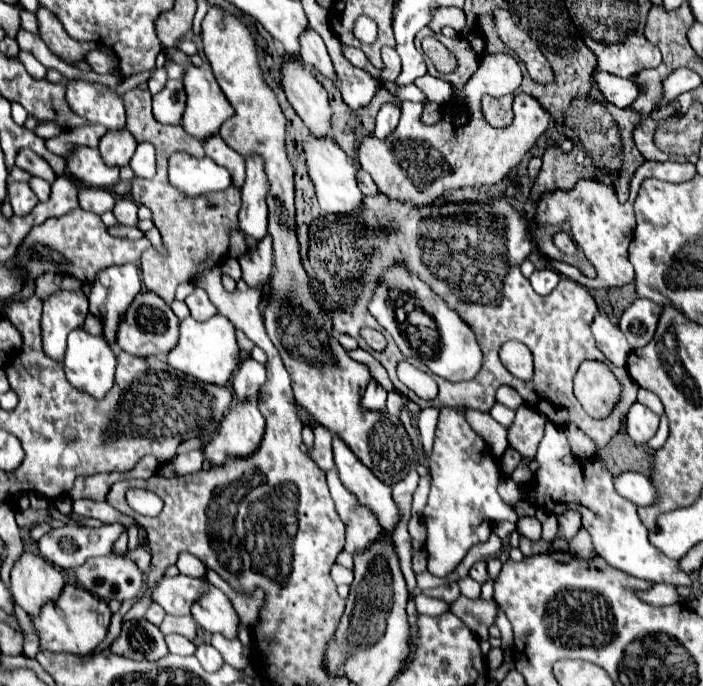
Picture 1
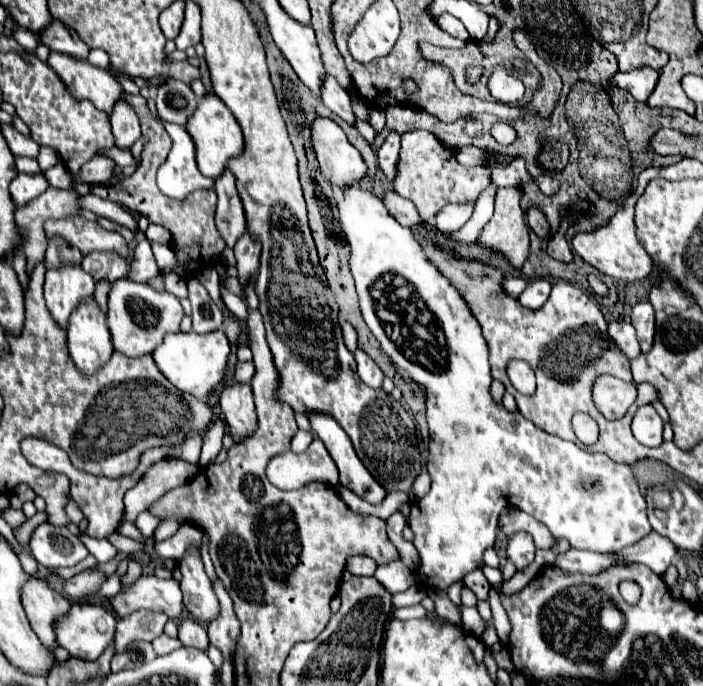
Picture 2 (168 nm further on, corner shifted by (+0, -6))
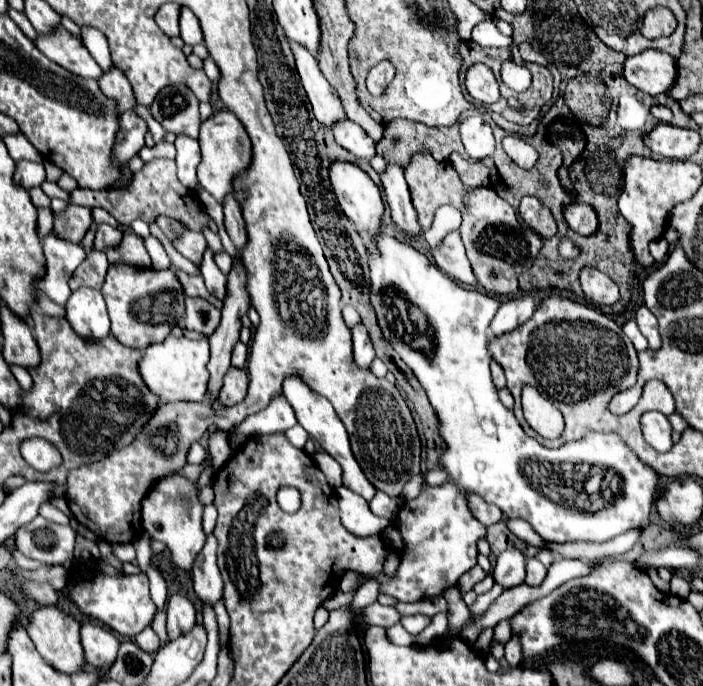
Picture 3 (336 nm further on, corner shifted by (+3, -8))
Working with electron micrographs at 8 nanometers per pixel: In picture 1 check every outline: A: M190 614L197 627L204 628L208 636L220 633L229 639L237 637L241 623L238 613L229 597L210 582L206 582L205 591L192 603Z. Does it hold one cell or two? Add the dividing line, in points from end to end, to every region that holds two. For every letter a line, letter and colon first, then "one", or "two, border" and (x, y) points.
A: one

